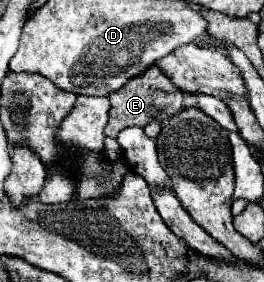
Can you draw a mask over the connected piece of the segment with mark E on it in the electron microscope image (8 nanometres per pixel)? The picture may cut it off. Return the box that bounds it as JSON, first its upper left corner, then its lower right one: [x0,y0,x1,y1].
[105,66,183,138]

